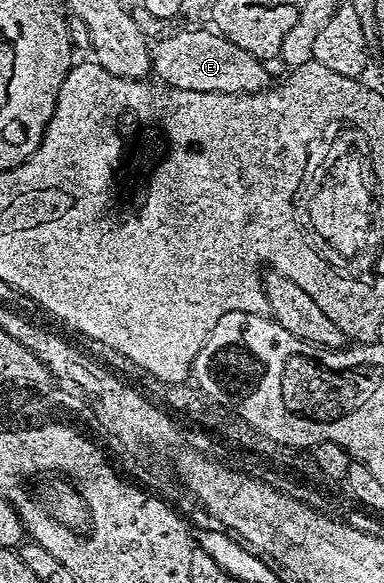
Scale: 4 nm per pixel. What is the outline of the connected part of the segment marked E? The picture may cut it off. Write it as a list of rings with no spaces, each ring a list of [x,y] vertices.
[[[210,27],[207,28],[195,28],[192,32],[171,30],[167,36],[154,41],[151,48],[154,75],[159,75],[156,77],[168,88],[177,90],[254,92],[262,89],[268,83],[268,65],[253,54],[241,50],[241,46],[233,46],[233,42]]]

